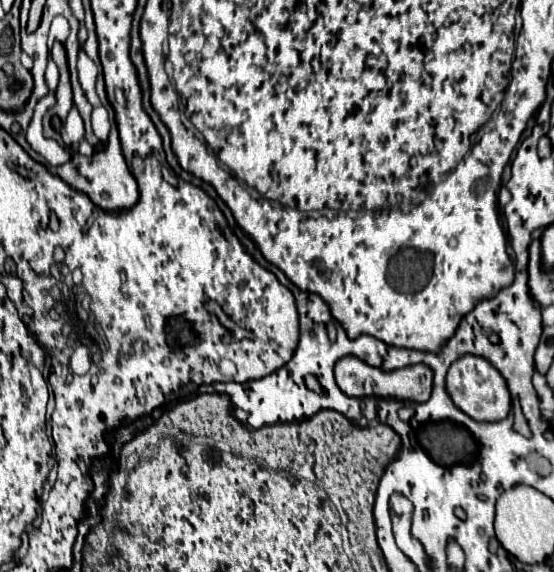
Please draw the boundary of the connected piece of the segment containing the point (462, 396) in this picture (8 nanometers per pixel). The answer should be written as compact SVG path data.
M462 355L450 365L446 375L446 391L452 397L454 405L474 421L502 421L508 417L512 409L512 399L506 379L490 361L478 355Z

